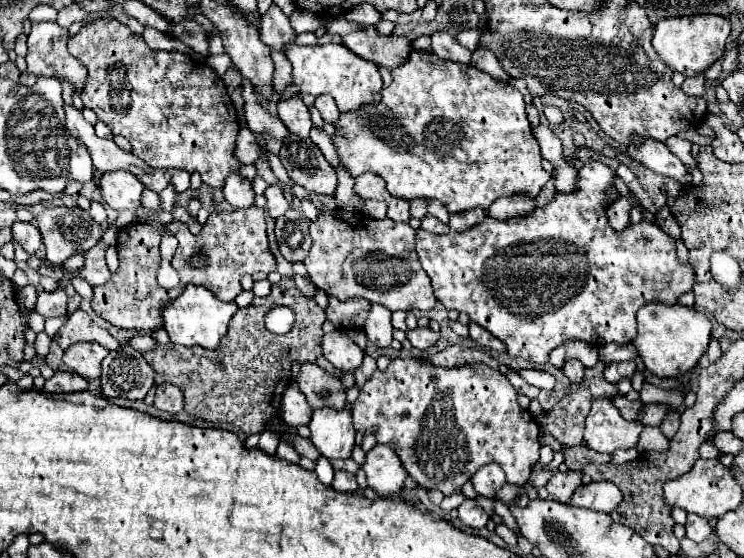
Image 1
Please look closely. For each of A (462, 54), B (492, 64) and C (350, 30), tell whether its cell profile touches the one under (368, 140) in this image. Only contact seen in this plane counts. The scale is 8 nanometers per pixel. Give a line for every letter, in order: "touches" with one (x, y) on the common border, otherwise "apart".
A: touches (449, 59)
B: touches (487, 73)
C: touches (403, 62)

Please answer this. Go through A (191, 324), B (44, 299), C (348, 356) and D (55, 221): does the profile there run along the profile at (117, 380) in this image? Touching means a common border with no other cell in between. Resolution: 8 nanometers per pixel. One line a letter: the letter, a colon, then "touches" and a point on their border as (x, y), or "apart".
A: apart
B: apart
C: apart
D: apart

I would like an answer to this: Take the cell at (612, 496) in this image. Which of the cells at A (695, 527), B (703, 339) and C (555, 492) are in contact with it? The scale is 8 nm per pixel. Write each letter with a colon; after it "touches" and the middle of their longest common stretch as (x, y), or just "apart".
A: apart
B: apart
C: touches (574, 492)

